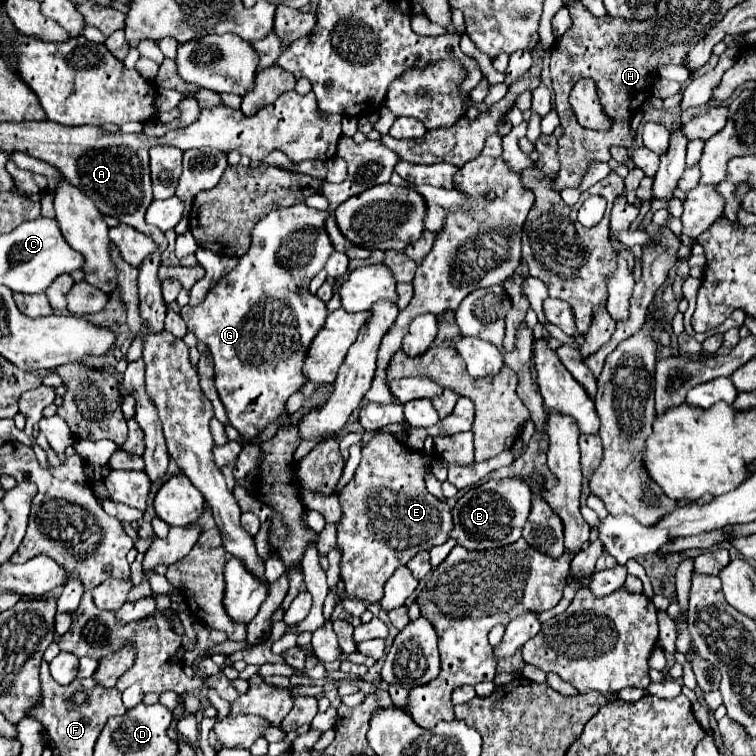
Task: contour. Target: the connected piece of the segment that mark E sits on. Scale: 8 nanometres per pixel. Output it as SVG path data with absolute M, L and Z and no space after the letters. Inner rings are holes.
M376 433L364 447L362 447L362 459L360 459L360 465L358 465L358 469L356 469L356 473L354 473L354 477L352 477L352 481L340 491L340 495L338 495L338 499L340 499L340 503L342 503L342 509L344 509L344 517L342 517L342 521L340 521L340 525L338 525L338 545L340 545L340 549L342 549L342 583L344 583L344 589L346 589L346 593L350 595L350 597L358 597L358 599L362 599L362 601L368 601L368 603L380 603L380 599L382 599L382 589L384 589L384 583L386 583L386 579L394 573L394 569L398 569L398 567L402 567L402 565L406 565L418 551L426 551L426 549L432 549L434 545L442 545L448 537L450 537L450 529L452 529L452 515L450 515L450 507L446 505L446 501L442 501L442 499L436 499L434 495L430 495L428 491L426 491L426 487L424 487L424 459L422 459L422 455L420 453L416 453L416 451L408 451L406 449L406 445L400 445L400 441L398 439L394 439L390 433ZM370 493L380 493L380 495L384 495L384 499L380 497L380 505L378 507L368 507L368 501L370 501Z

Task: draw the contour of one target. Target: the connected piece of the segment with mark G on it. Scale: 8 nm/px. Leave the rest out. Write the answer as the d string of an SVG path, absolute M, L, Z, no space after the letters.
M304 203L272 211L252 229L252 245L248 253L240 257L240 263L208 291L200 305L184 305L178 311L188 329L208 345L216 371L216 391L226 409L228 421L238 429L244 441L258 437L274 419L280 419L282 427L290 427L290 419L284 413L284 403L306 383L306 377L302 375L306 349L328 317L326 305L308 291L310 279L324 269L328 257L334 253L324 229L326 217L328 213L310 209Z

